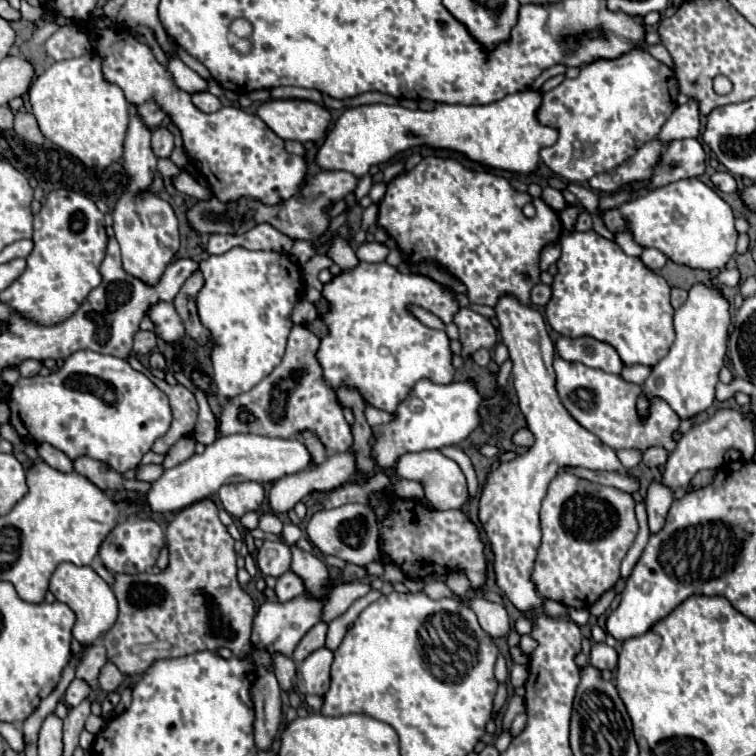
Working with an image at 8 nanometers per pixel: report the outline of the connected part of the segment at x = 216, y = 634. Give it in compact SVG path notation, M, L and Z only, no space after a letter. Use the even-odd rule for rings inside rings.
M204 499L182 509L166 527L166 543L168 567L164 571L138 575L114 573L112 591L118 599L120 613L114 627L102 639L108 661L124 675L140 677L154 659L172 659L220 647L228 647L238 659L250 659L254 675L250 697L256 713L254 739L260 749L268 749L280 725L280 687L270 651L252 643L256 609L248 593L242 591L236 581L234 541L220 523L214 501ZM120 651L124 651L128 659L122 659Z

